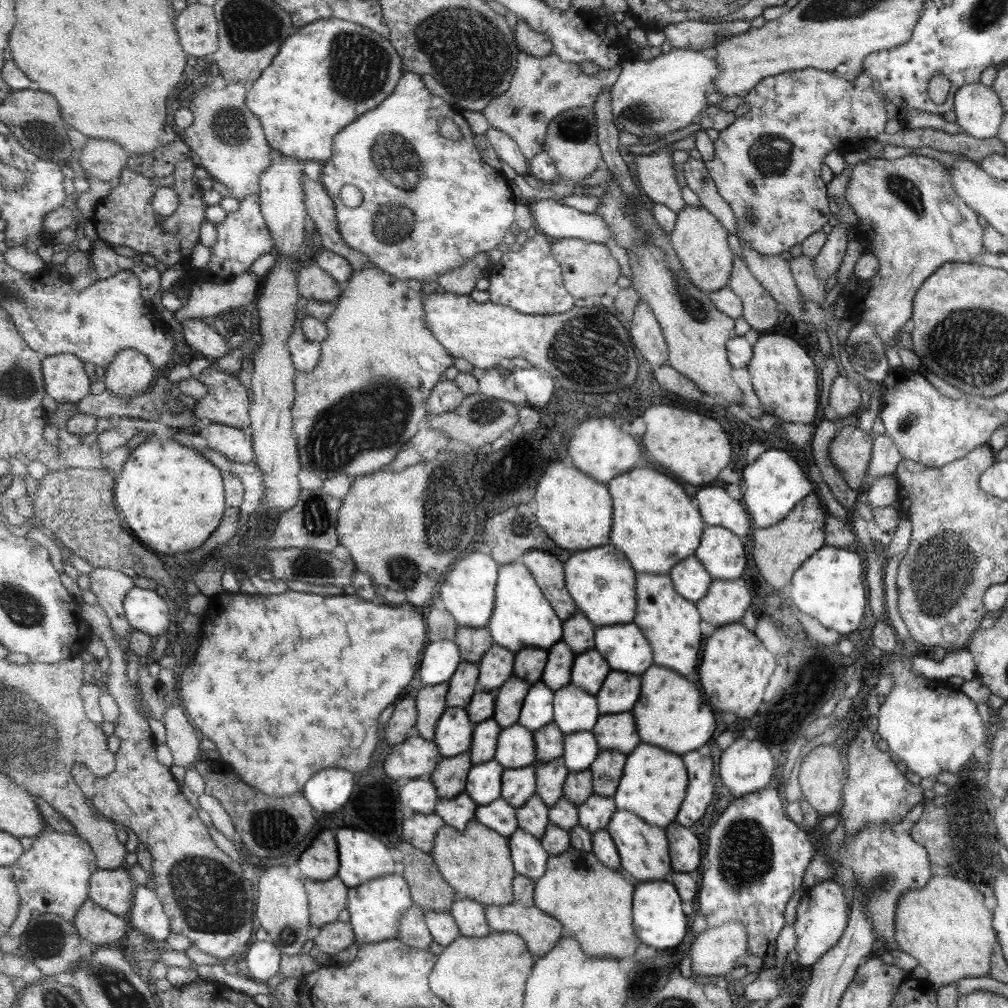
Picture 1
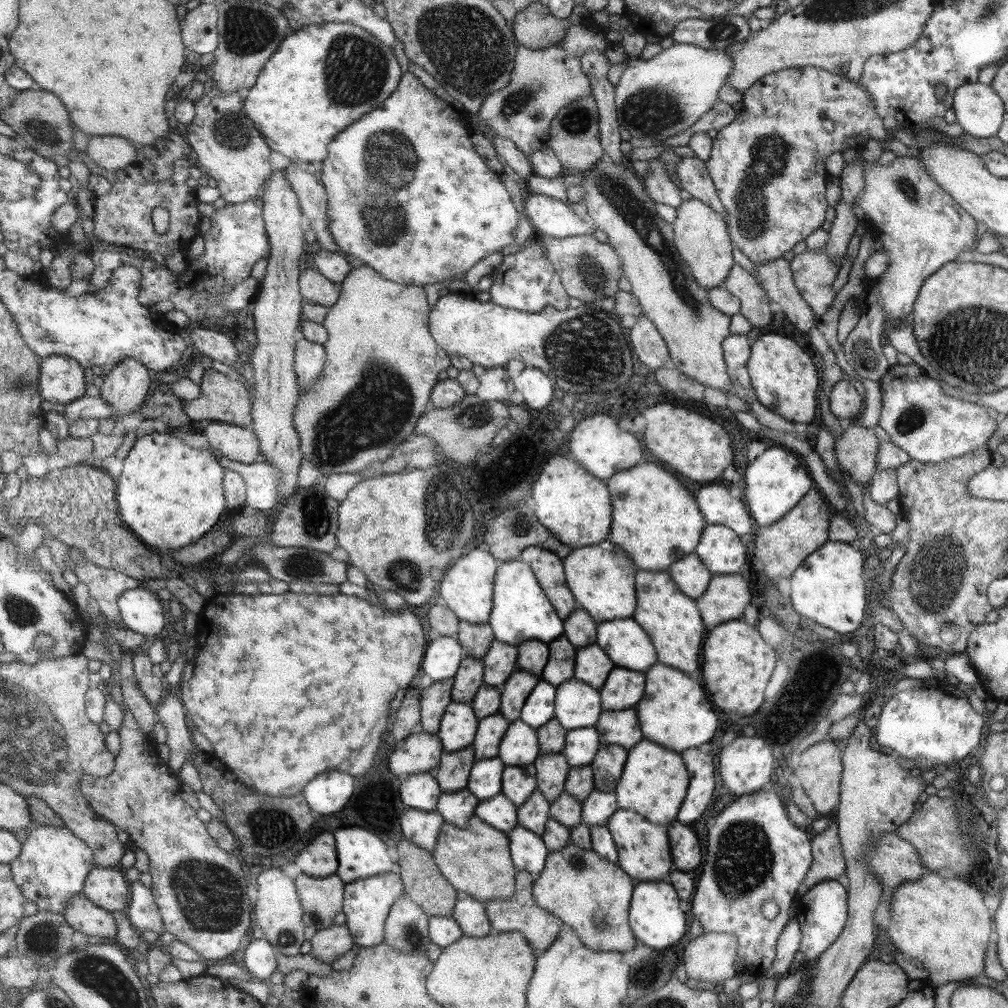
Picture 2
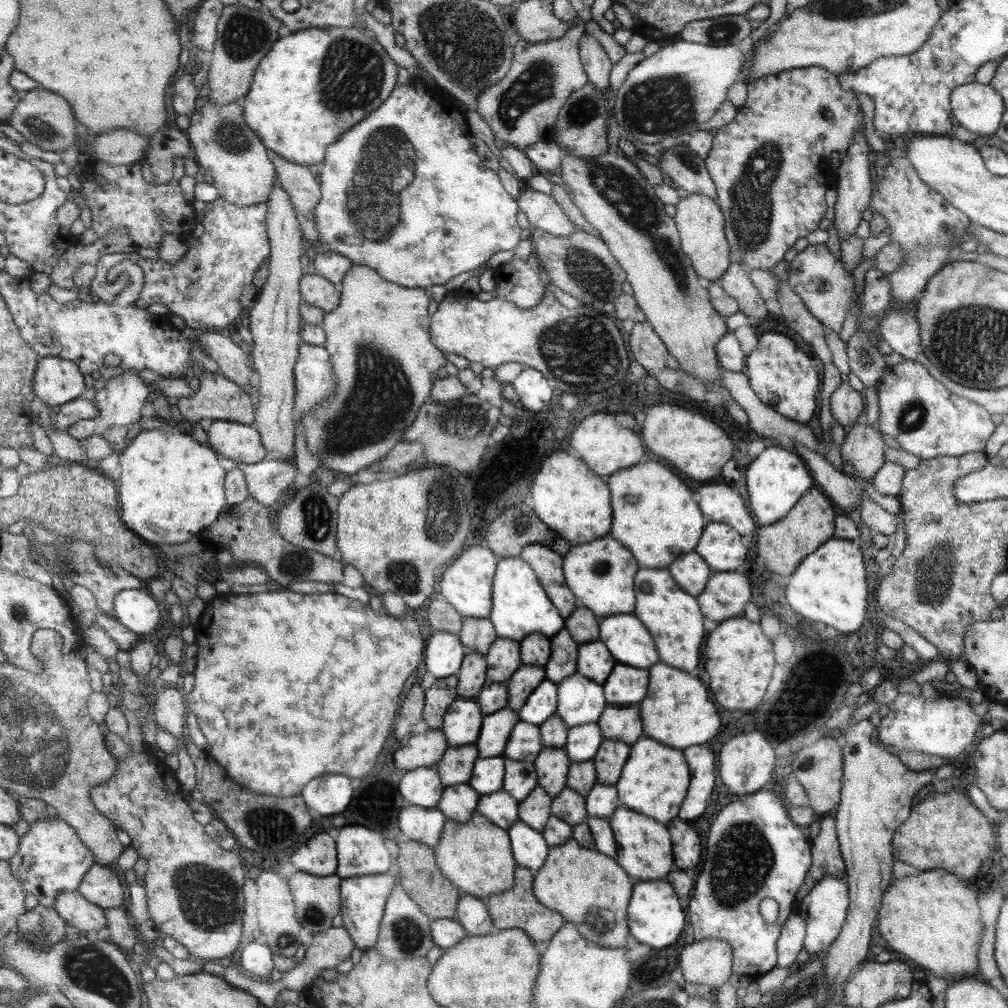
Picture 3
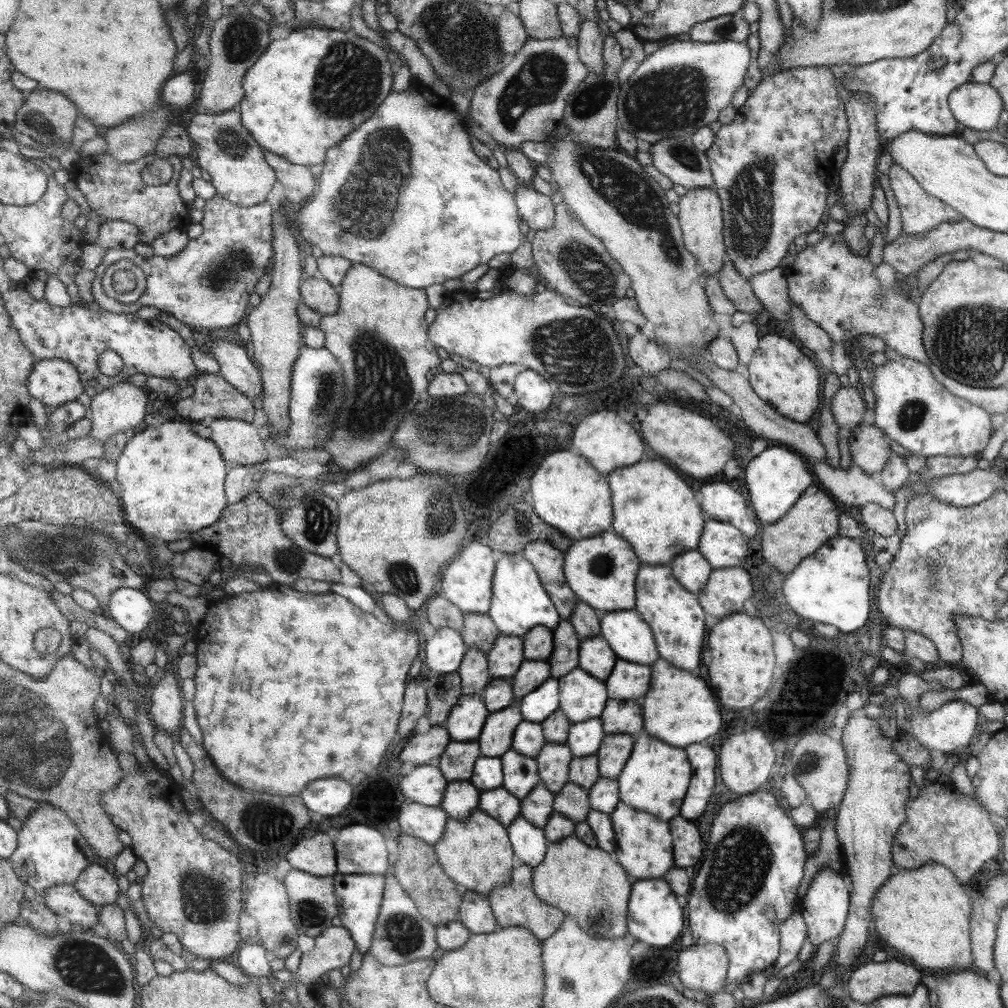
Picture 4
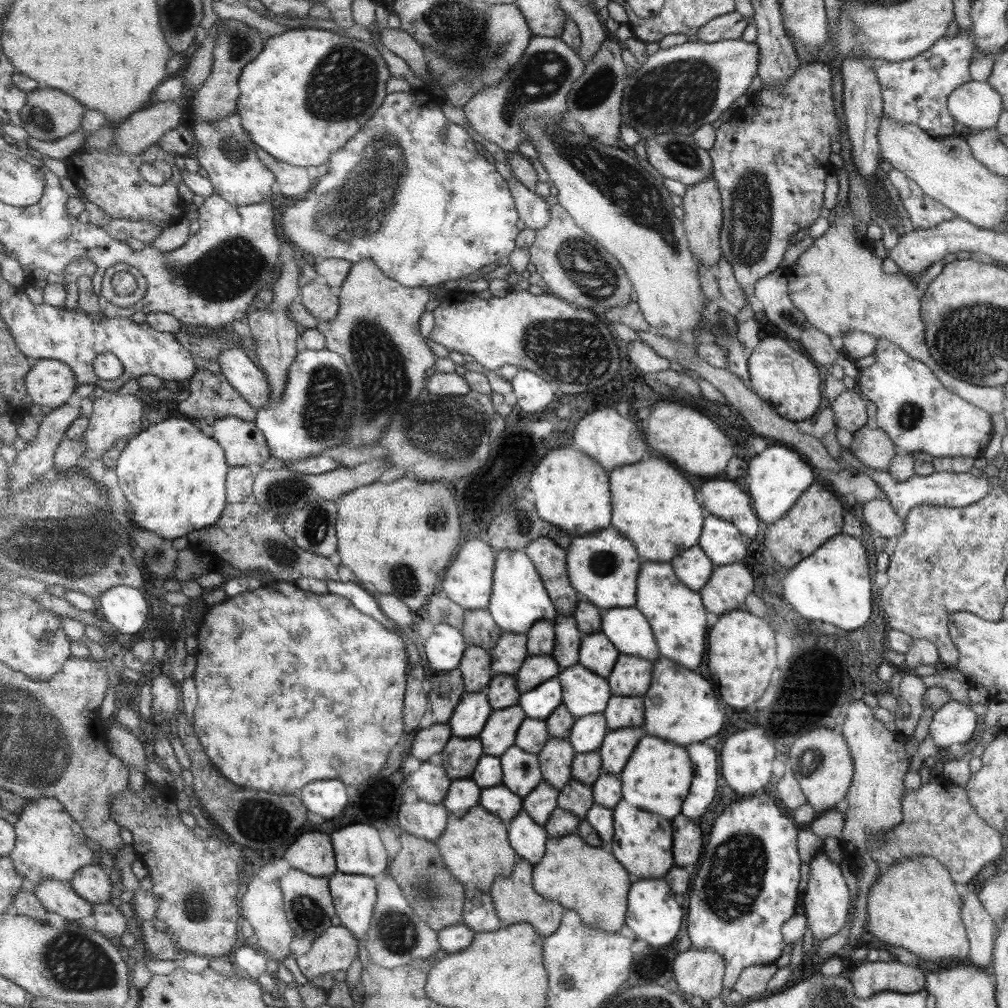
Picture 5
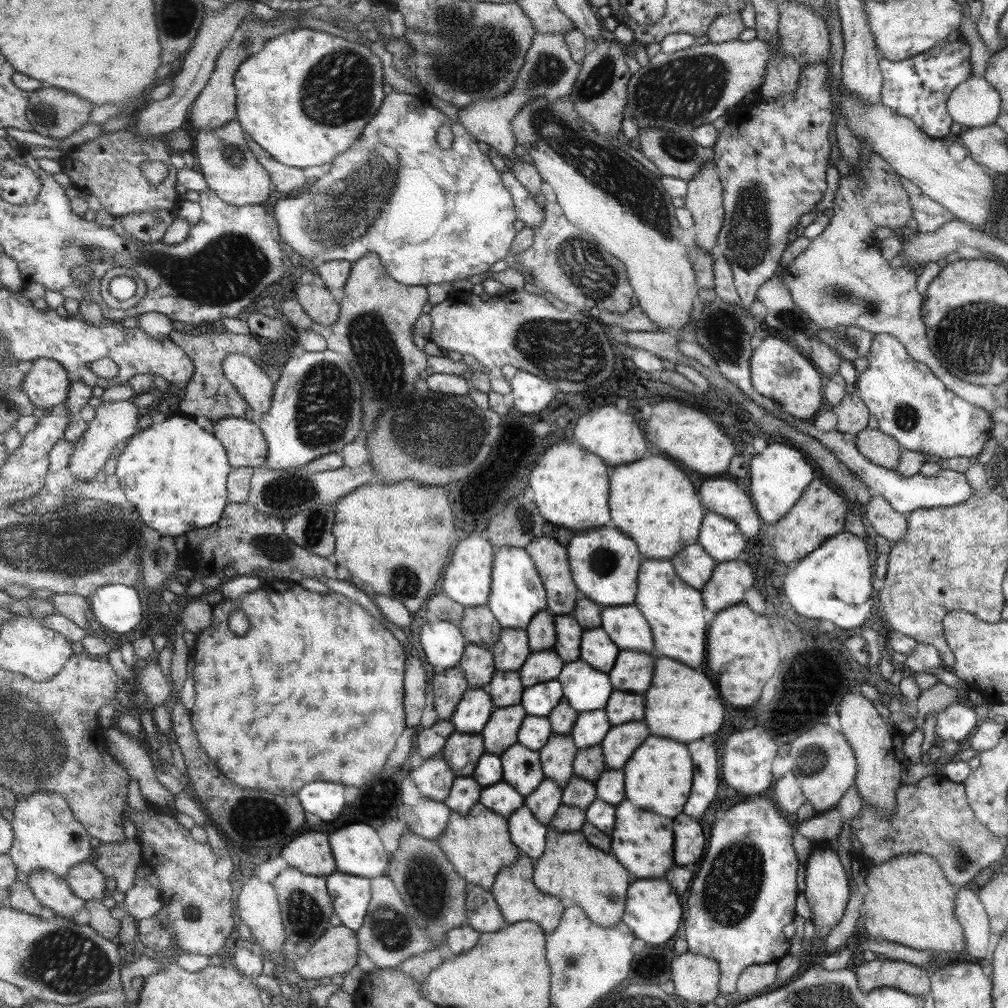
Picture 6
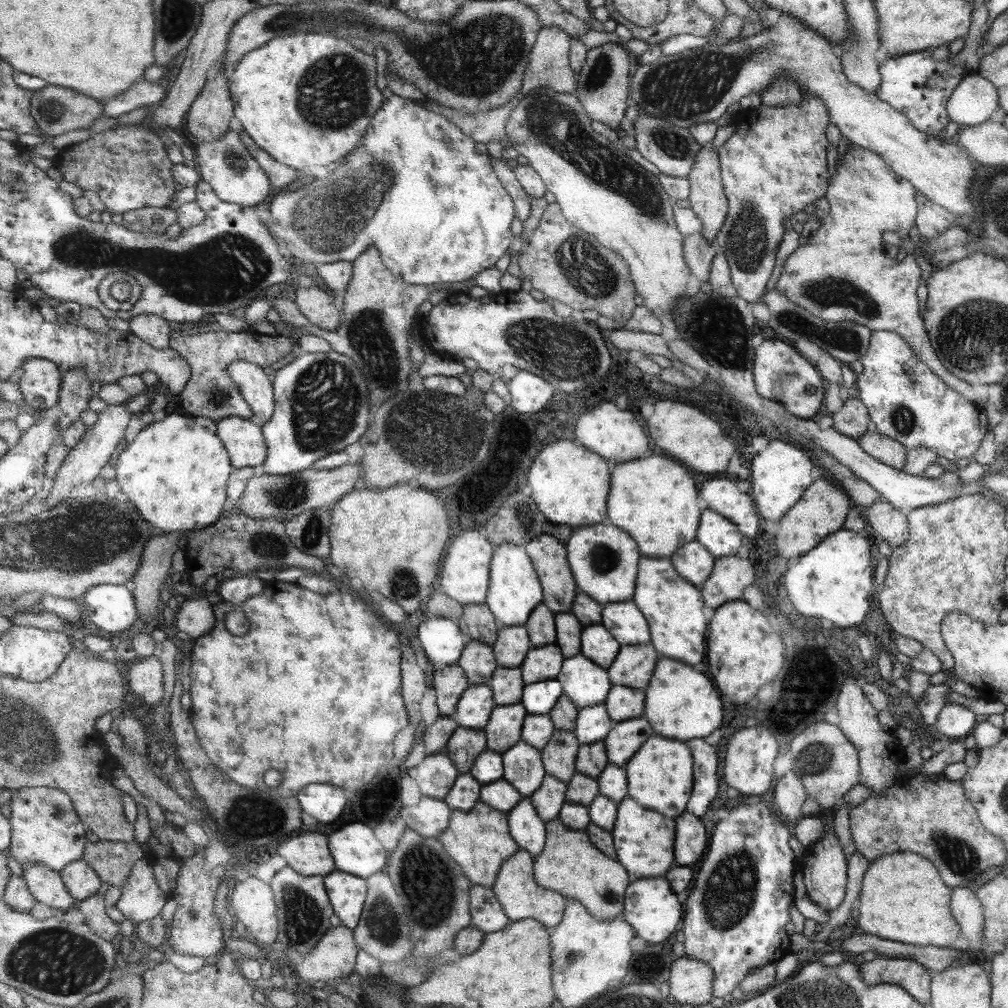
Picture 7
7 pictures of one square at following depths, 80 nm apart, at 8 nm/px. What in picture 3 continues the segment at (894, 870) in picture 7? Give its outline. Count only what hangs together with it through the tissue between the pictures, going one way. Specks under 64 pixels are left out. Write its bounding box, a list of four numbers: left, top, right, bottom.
[876,868,981,981]

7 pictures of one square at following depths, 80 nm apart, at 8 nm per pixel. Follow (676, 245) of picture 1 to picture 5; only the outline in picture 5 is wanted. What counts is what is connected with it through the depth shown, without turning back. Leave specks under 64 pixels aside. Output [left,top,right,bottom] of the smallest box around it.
[681,176,723,265]

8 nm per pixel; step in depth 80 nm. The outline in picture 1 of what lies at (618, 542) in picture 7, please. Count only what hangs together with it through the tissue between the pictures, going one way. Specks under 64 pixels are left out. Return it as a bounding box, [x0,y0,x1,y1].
[563,543,636,627]

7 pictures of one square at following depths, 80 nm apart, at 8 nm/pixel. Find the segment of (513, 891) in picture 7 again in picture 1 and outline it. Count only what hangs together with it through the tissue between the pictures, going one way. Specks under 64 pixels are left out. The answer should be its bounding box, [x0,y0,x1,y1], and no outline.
[486,875,561,958]

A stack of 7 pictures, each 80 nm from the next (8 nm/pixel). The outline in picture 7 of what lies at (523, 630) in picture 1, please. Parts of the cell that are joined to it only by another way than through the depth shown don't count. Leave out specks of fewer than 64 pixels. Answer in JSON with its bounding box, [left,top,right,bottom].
[486,542,542,627]

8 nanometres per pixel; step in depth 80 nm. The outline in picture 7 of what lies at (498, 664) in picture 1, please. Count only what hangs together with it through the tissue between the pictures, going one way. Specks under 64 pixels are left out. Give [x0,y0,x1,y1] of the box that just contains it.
[494,625,532,667]

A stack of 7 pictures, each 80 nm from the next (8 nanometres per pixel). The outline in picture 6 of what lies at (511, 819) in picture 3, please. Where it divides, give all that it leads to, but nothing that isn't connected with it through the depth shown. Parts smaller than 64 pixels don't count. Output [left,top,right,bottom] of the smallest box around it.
[480,781,526,818]

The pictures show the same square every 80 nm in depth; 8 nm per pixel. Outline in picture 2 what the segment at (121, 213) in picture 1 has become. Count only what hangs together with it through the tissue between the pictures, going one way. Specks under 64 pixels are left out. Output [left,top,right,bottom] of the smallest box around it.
[93,160,200,257]

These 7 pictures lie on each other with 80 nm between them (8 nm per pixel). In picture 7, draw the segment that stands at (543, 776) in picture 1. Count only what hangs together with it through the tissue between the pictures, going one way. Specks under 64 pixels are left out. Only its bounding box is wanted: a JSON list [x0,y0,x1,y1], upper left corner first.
[541,730,577,785]

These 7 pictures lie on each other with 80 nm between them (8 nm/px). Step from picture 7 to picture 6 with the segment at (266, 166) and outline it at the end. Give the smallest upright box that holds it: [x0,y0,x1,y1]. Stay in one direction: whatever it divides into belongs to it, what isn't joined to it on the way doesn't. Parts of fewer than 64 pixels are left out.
[247,135,307,196]

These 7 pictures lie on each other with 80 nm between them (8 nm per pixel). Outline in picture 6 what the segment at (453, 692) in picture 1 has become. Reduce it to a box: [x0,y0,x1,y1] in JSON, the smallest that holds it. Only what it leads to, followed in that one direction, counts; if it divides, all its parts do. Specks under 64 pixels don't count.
[460,643,496,689]

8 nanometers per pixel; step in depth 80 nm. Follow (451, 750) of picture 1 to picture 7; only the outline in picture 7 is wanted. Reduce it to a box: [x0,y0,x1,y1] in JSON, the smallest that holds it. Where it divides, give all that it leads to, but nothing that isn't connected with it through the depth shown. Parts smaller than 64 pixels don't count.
[453,684,496,729]

